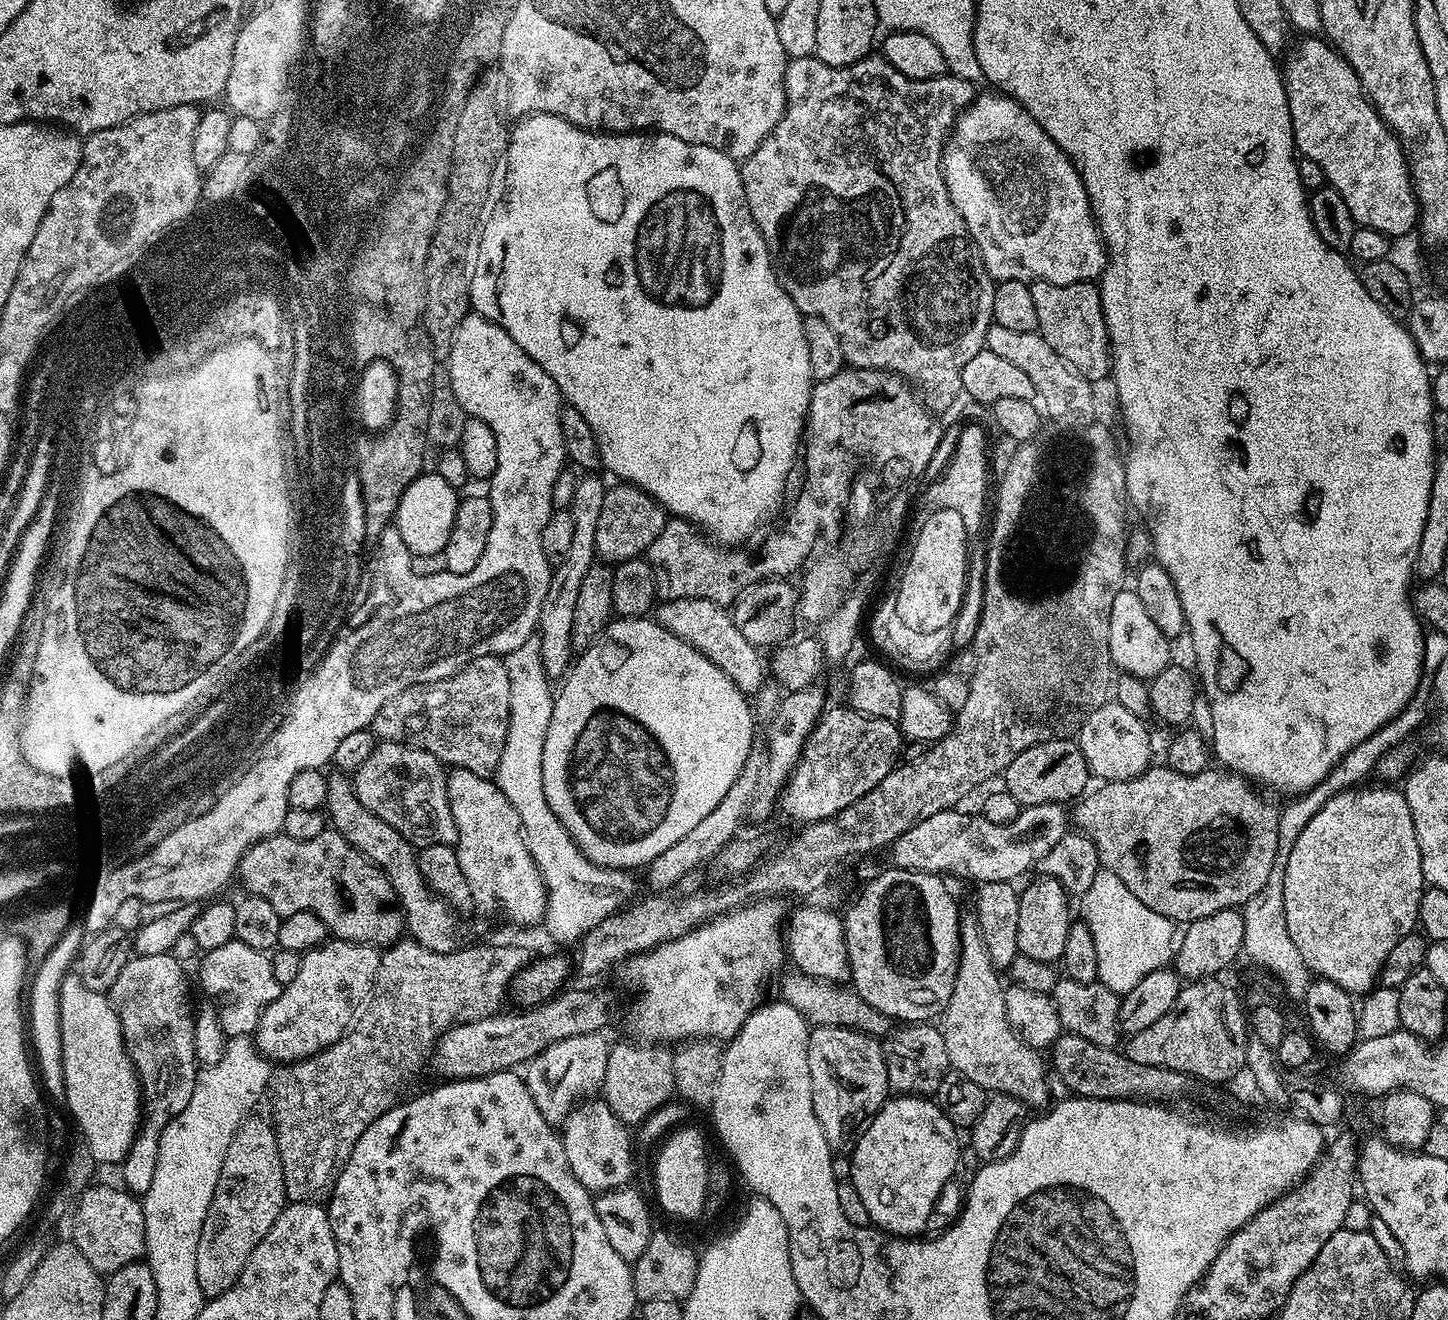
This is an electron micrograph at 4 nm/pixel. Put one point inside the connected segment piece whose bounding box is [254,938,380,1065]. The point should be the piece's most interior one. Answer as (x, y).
(310, 1014)

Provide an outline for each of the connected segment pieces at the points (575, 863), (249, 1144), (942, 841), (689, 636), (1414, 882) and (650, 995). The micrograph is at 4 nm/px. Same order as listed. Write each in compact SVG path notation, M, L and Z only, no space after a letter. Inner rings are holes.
M516 668L516 684L510 684L506 746L502 750L494 779L502 794L510 798L510 806L518 810L530 858L534 858L548 891L543 927L548 927L548 936L554 943L574 944L607 916L613 915L625 903L623 900L627 896L635 894L636 880L631 871L604 868L586 858L586 854L582 854L580 847L572 840L566 826L562 826L554 814L552 804L546 800L542 782L542 746L550 726L554 692L548 689L550 678L544 668L528 668L524 676L520 676L520 668ZM524 676L528 676L528 680L524 680Z
M256 1115L241 1122L226 1150L226 1158L222 1158L218 1186L214 1186L214 1198L199 1234L195 1270L198 1286L209 1299L222 1295L234 1284L254 1247L274 1226L288 1200L275 1130L265 1117L264 1121Z
M1060 804L1023 807L1018 817L1010 823L994 823L982 814L960 811L958 808L939 811L902 833L890 846L891 863L898 868L932 875L958 874L981 883L1012 882L1031 867L1037 867L1051 847L1070 830L1069 813Z
M674 598L657 603L654 608L654 619L670 634L682 638L690 646L718 666L745 694L755 694L766 683L766 660L763 660L761 649L754 647L742 635L742 630L734 622L731 611L725 605L715 604L706 598Z
M1353 786L1344 789L1306 822L1306 830L1298 834L1298 842L1290 850L1290 854L1283 861L1284 869L1284 901L1286 902L1286 930L1290 930L1290 939L1298 954L1302 954L1302 962L1306 962L1309 973L1321 980L1334 982L1334 986L1342 986L1342 990L1353 994L1367 994L1377 983L1386 956L1397 945L1398 941L1410 935L1417 927L1420 915L1418 906L1422 902L1422 894L1426 889L1424 875L1422 874L1422 854L1418 850L1418 834L1414 830L1414 818L1410 814L1410 806L1406 802L1403 791L1396 786L1380 786L1384 788L1364 788Z
M778 896L757 899L747 906L737 907L725 912L723 916L707 920L700 927L682 934L677 940L659 944L649 952L629 956L622 965L622 971L625 982L637 992L636 1001L628 1012L628 1024L636 1035L633 1037L668 1046L673 1043L671 1040L687 1042L707 1038L710 1041L727 1042L736 1036L749 1014L759 1008L765 999L764 983L785 967L786 943L782 929L790 908L784 902Z

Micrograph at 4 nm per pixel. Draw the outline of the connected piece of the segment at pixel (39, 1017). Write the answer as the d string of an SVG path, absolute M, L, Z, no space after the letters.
M71 923L63 931L59 939L49 947L47 954L39 961L40 966L33 980L31 977L28 986L28 995L30 994L28 1034L38 1071L38 1078L47 1099L60 1105L66 1102L65 1076L62 1070L60 1007L58 1006L60 984L62 978L69 973L71 966L75 963L76 955L80 952L85 936L86 934L81 923Z

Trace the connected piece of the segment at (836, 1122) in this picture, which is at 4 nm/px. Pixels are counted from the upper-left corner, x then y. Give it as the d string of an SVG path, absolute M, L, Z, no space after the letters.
M813 1027L808 1033L808 1061L810 1062L810 1086L814 1114L818 1114L818 1122L822 1126L822 1134L826 1134L826 1142L833 1153L851 1154L860 1141L860 1135L868 1128L870 1121L880 1112L890 1096L888 1079L886 1078L886 1058L881 1041L864 1032L856 1032L853 1028Z

